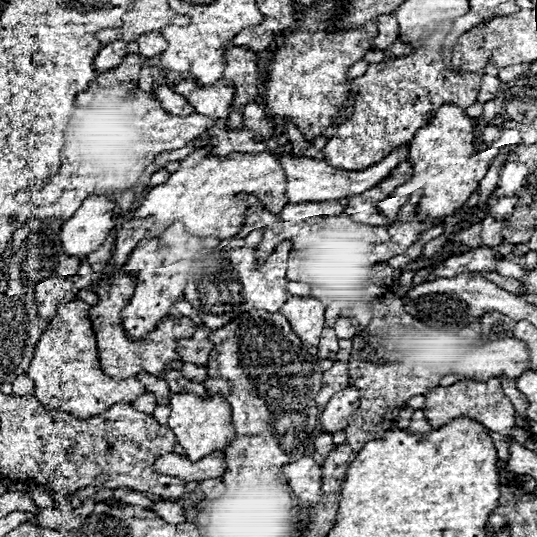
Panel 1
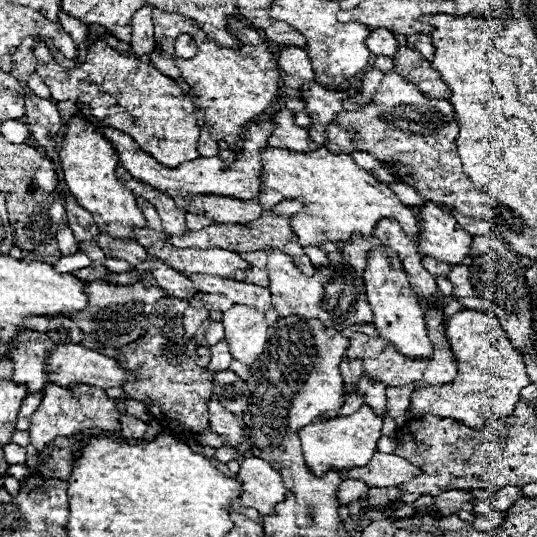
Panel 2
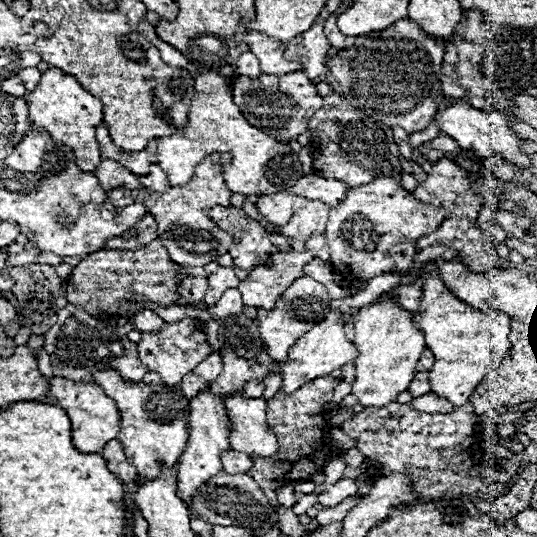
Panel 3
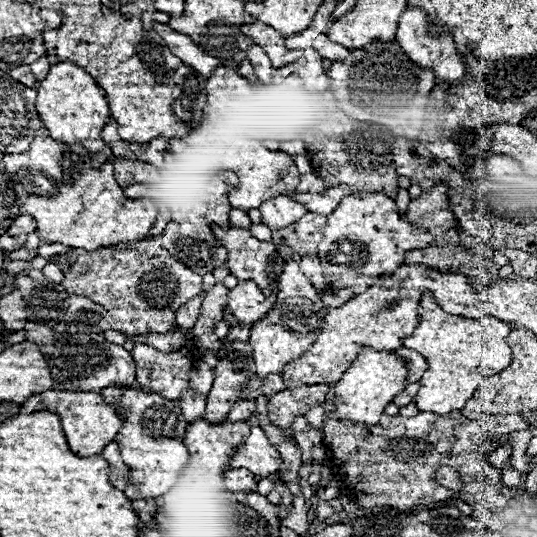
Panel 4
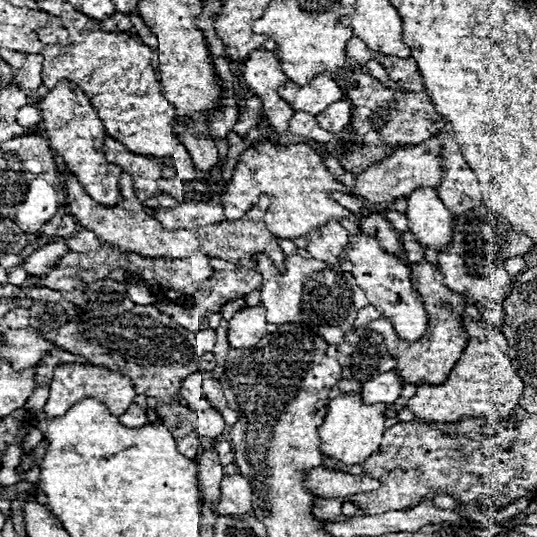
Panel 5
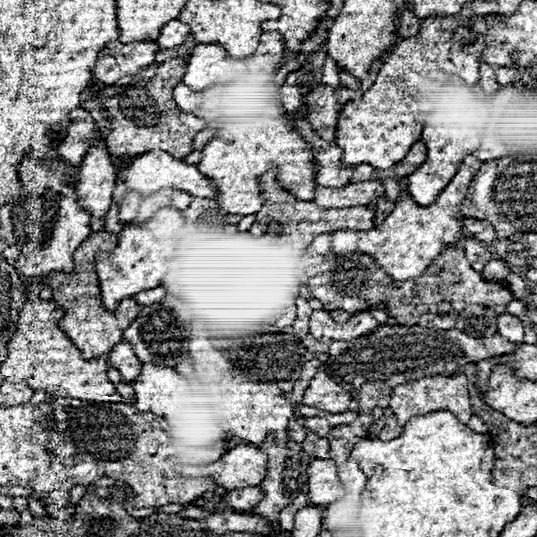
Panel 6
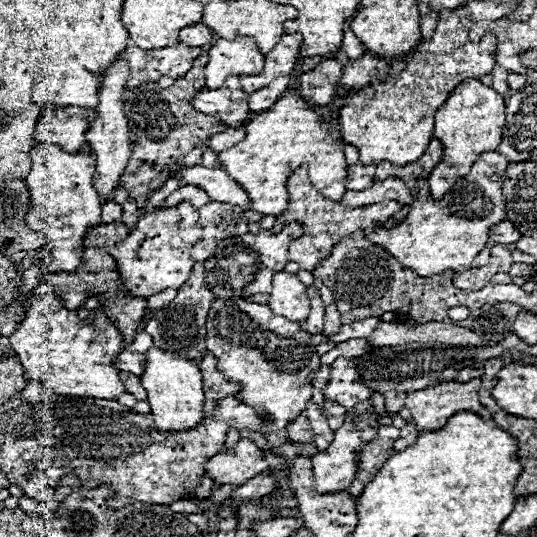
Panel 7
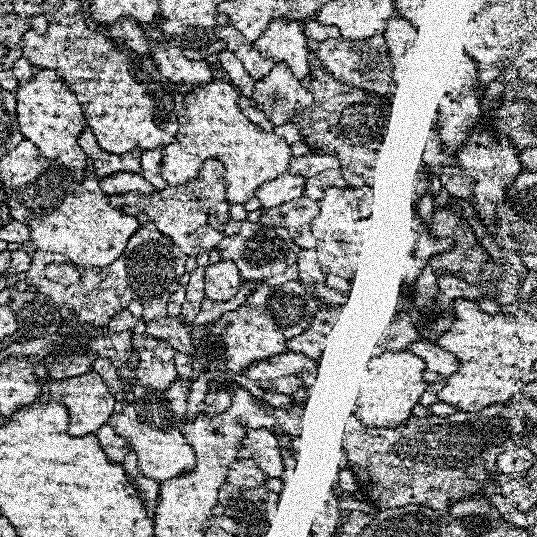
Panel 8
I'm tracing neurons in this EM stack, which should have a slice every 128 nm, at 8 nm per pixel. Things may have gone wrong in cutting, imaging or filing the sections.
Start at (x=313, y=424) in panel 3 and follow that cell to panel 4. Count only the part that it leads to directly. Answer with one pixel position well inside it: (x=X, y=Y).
(x=283, y=408)

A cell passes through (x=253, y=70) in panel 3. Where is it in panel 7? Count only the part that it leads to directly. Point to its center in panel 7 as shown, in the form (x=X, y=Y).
(x=265, y=99)

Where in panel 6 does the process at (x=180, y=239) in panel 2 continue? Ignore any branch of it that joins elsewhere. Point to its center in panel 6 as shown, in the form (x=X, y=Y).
(x=301, y=222)

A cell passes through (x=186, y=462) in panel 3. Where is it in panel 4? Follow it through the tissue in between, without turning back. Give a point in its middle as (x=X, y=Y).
(x=210, y=446)

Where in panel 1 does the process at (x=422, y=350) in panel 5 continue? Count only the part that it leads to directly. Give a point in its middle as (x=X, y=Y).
(x=123, y=359)

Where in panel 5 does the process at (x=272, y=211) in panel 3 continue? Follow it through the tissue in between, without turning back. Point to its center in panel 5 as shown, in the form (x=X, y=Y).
(x=392, y=180)

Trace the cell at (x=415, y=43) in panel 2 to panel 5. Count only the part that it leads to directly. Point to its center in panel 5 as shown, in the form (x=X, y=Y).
(x=404, y=72)

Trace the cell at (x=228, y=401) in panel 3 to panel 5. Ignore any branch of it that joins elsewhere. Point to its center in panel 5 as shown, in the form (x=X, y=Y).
(x=325, y=483)

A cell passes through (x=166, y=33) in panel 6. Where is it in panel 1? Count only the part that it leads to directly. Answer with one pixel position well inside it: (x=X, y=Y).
(x=152, y=45)

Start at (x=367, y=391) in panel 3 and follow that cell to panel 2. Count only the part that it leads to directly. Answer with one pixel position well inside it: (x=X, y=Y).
(x=349, y=441)

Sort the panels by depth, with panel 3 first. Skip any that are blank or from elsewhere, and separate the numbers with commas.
3, 4, 8, 7, 6, 5, 1, 2

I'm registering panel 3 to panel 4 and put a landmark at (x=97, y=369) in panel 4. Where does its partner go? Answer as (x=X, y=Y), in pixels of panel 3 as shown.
(x=105, y=359)

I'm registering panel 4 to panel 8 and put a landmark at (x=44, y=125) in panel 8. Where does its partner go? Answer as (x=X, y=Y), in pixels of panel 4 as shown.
(x=66, y=120)

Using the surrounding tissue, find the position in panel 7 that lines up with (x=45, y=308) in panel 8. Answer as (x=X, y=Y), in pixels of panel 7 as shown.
(x=488, y=309)

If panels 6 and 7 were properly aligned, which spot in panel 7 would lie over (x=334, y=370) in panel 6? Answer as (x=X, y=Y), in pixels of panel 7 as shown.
(x=348, y=373)

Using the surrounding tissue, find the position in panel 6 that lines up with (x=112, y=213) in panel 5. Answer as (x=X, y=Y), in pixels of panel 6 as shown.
(x=410, y=223)

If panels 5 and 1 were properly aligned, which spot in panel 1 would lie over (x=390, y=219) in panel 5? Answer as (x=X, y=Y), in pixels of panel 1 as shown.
(x=131, y=211)

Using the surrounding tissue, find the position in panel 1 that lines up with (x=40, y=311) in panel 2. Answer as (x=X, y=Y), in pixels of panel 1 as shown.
(x=511, y=306)

